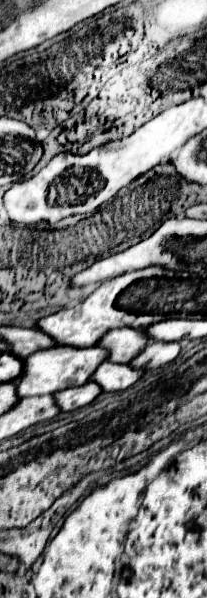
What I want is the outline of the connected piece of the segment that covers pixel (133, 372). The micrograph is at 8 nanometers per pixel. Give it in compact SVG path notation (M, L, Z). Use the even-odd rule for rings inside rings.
M101 363L97 367L95 375L91 381L95 381L103 391L123 391L131 387L139 377L143 375L143 369L131 369L129 365L119 365L119 363Z

